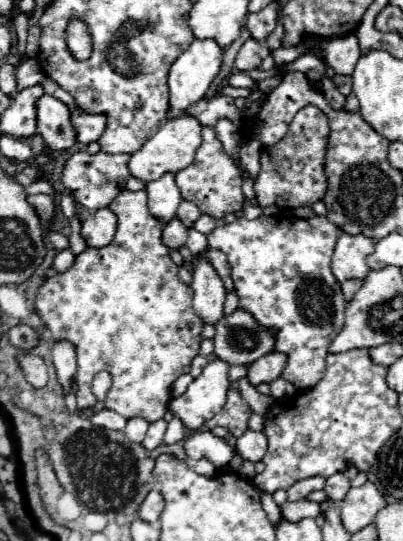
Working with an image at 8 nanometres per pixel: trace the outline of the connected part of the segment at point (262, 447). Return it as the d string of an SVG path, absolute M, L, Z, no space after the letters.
M246 430L238 438L238 452L242 454L244 460L250 460L250 462L262 460L264 454L266 454L266 438L264 438L264 434L254 432L254 430Z

